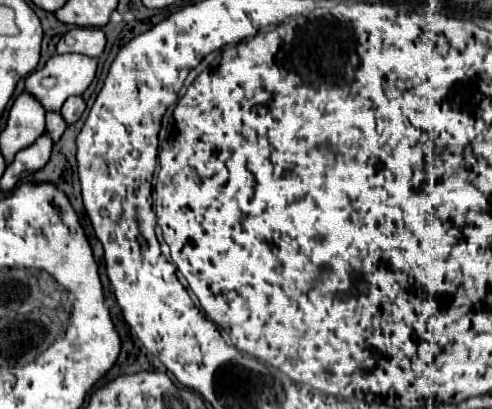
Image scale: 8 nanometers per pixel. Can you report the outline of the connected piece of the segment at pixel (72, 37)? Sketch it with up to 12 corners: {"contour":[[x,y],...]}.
{"contour":[[73,27],[57,43],[57,53],[99,57],[105,33]]}

